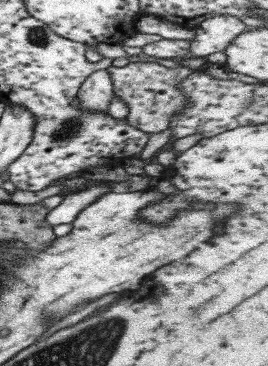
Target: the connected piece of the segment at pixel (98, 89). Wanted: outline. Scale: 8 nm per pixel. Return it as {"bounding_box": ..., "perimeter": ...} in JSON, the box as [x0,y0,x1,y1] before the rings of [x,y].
{"bounding_box":[76,69,114,112],"perimeter":[[[99,69],[91,73],[81,84],[76,94],[81,110],[106,112],[110,100],[114,96],[109,73]]]}

